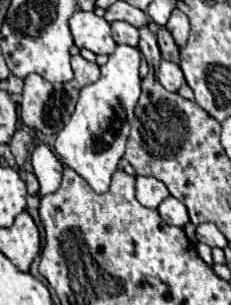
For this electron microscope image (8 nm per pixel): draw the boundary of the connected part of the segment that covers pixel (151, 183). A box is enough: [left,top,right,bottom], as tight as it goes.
[135,175,169,209]

